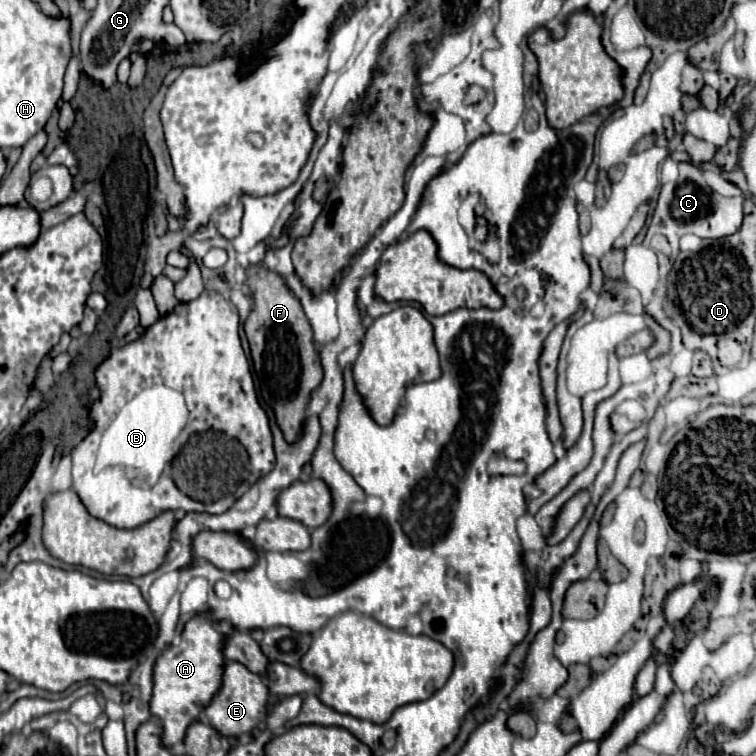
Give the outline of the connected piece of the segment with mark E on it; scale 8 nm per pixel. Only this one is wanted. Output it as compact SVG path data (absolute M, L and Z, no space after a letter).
M236 661L226 663L222 681L224 681L222 689L212 699L212 703L204 709L204 713L208 717L206 719L208 725L212 725L224 737L240 737L244 733L252 733L258 727L258 723L262 723L266 719L266 711L268 711L268 685L266 685L266 681Z

